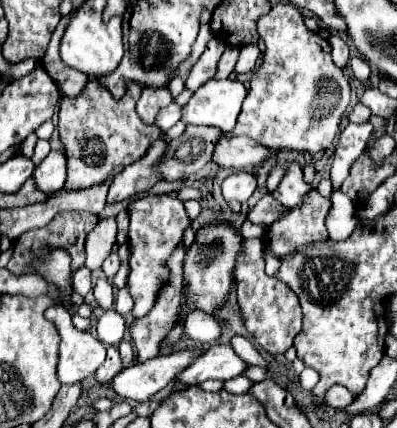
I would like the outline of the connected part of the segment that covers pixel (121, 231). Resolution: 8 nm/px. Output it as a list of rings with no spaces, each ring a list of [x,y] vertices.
[[[126,210],[120,212],[117,217],[118,235],[117,244],[122,245],[127,241],[127,233],[129,227],[129,215]]]

